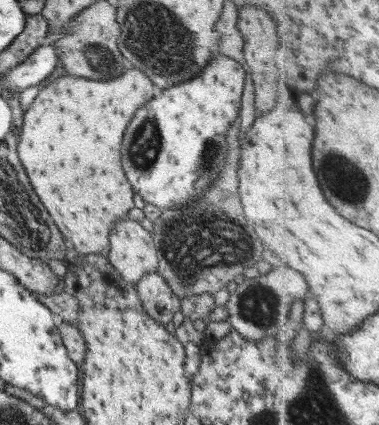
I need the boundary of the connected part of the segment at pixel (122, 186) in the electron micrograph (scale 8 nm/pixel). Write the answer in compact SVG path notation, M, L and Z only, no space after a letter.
M128 65L120 76L104 82L81 80L72 75L59 76L40 88L30 106L23 111L24 132L20 132L17 142L18 158L26 170L30 186L60 230L59 234L80 255L107 255L113 227L121 220L126 220L128 210L134 207L132 188L120 168L120 142L134 112L144 106L156 91L146 75Z

